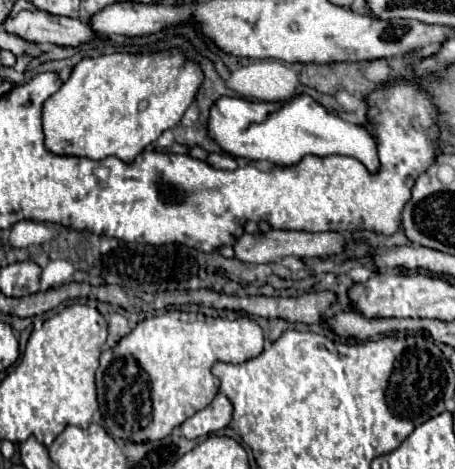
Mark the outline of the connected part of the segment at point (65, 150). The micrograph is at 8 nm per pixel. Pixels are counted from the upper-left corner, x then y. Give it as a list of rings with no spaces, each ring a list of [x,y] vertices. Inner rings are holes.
[[[178,50],[166,54],[106,54],[98,58],[84,58],[74,66],[62,88],[44,102],[44,144],[58,156],[78,156],[90,160],[116,156],[122,162],[134,162],[134,158],[164,130],[180,124],[180,118],[192,104],[200,84],[200,68],[190,64]]]

